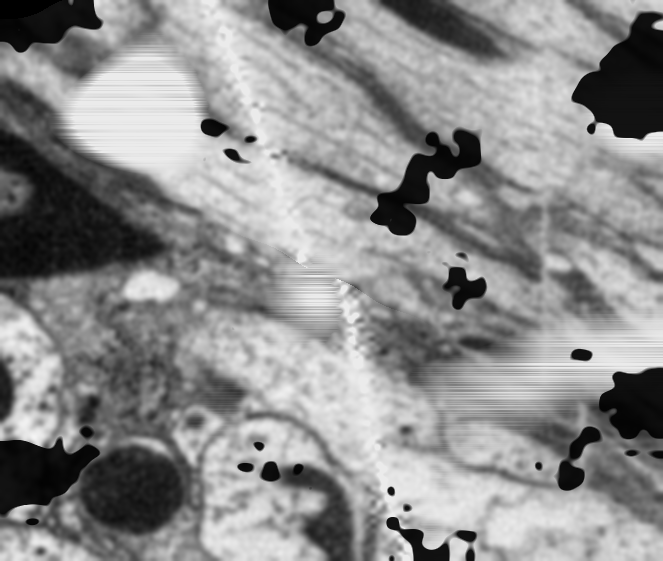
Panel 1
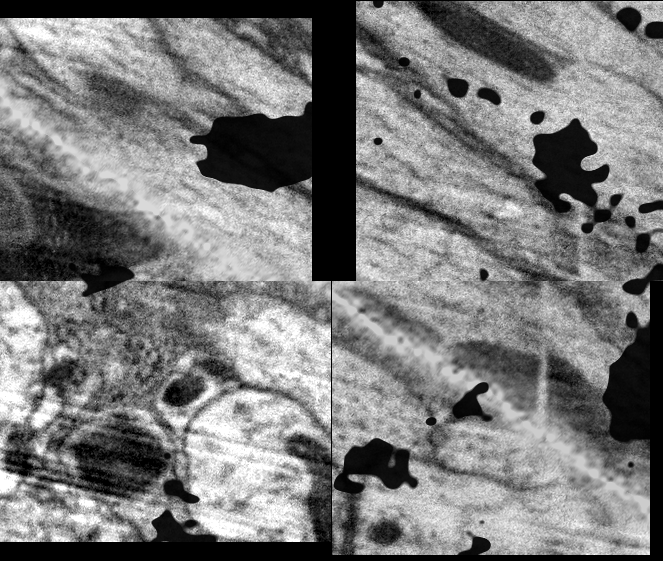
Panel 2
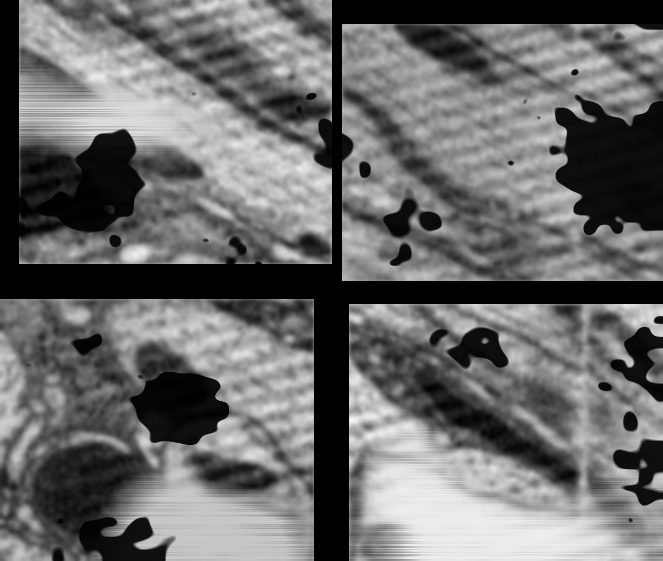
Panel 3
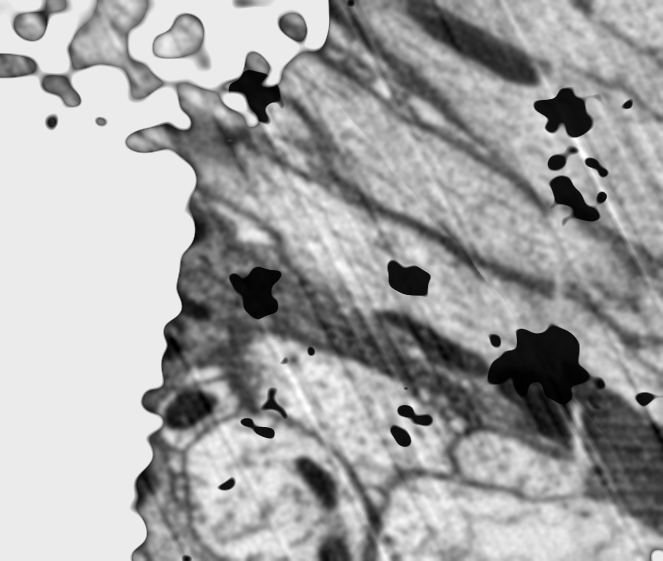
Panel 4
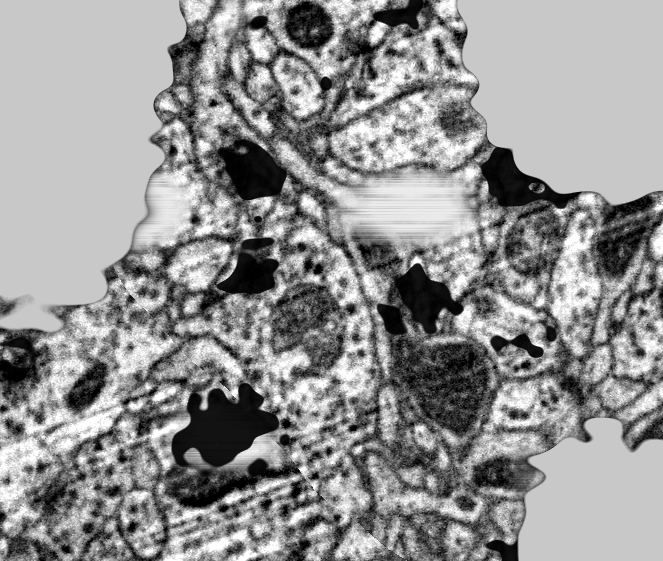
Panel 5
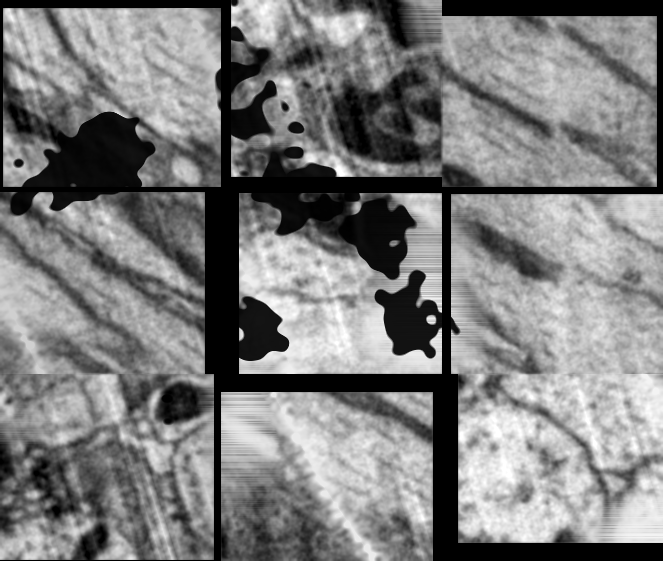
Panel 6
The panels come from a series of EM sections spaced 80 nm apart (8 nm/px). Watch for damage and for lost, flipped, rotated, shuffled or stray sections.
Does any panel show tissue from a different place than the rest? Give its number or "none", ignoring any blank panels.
5

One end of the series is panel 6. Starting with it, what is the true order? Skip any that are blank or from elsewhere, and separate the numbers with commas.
6, 4, 2, 1, 3

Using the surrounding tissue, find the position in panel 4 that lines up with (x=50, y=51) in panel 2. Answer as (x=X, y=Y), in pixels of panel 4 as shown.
(x=90, y=52)

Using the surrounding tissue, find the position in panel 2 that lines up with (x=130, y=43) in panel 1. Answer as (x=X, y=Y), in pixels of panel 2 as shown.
(x=116, y=51)

